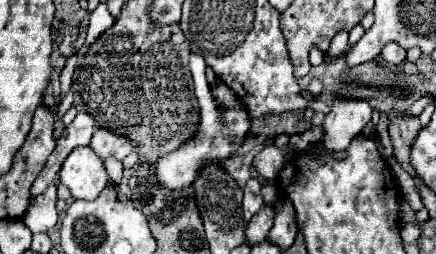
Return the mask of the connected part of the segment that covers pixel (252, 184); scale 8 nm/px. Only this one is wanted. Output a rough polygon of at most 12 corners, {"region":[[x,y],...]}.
{"region":[[250,178],[244,188],[244,218],[250,218],[264,206],[260,182]]}

